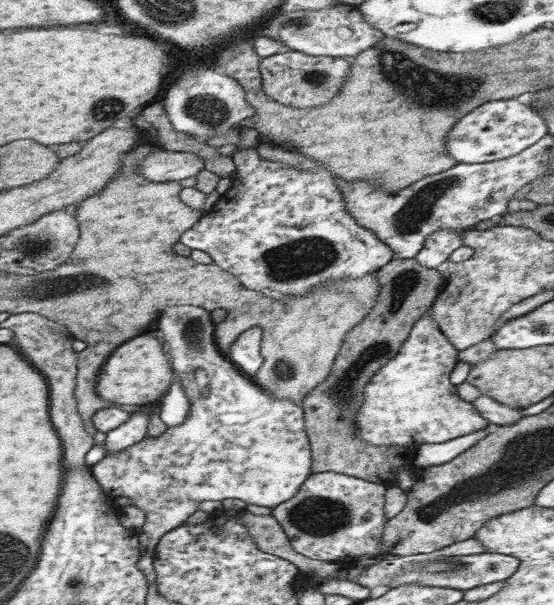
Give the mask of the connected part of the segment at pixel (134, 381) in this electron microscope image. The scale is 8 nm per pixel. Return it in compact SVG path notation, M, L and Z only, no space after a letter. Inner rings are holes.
M139 336L135 340L125 342L121 348L117 348L117 352L113 352L107 370L101 371L97 390L110 402L143 407L153 403L162 404L174 383L175 370L167 358L163 342L155 336Z

